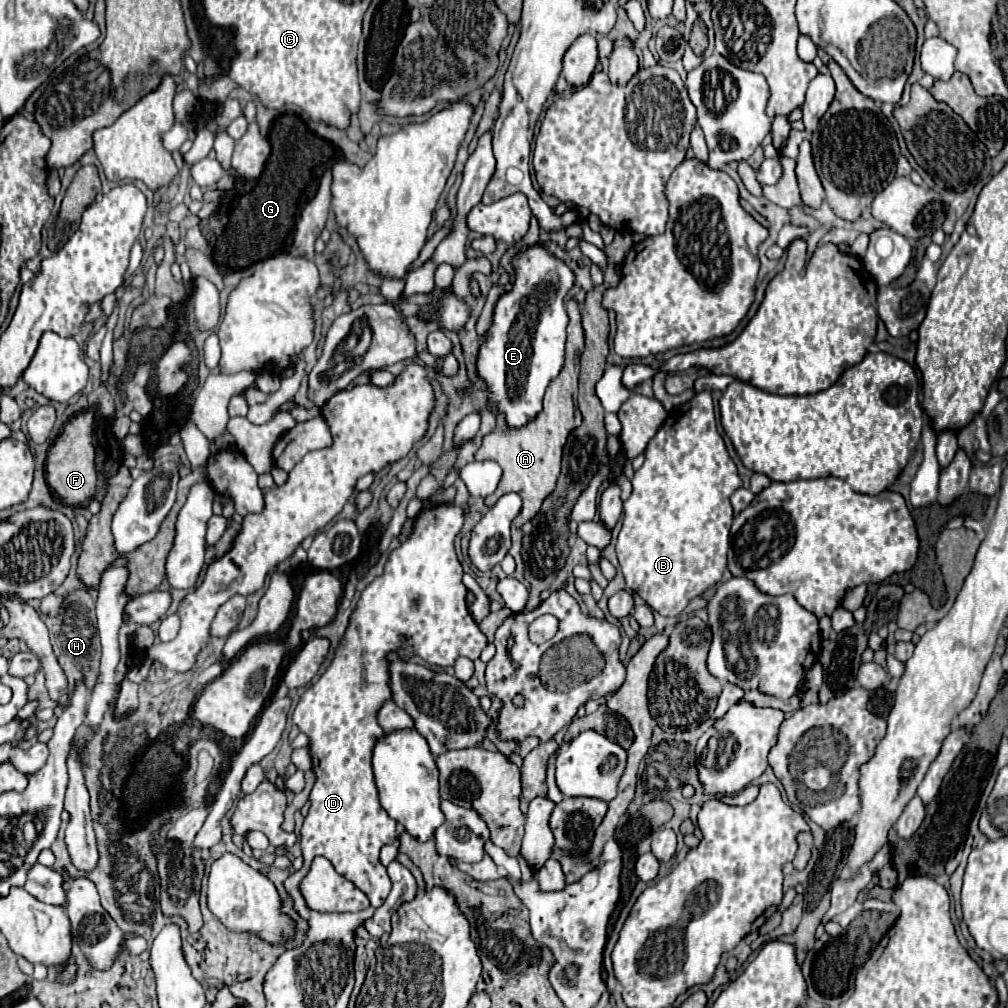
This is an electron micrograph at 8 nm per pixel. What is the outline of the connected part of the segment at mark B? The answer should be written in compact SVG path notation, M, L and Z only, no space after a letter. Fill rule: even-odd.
M708 390L698 392L690 402L674 408L648 442L644 454L646 460L632 478L632 494L624 502L624 524L616 542L616 554L626 588L636 592L662 616L678 616L692 598L714 588L726 570L728 536L734 518L730 496L742 486L742 480L718 434L714 402Z

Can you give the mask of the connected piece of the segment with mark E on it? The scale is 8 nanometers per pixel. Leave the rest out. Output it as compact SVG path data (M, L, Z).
M542 244L520 252L514 258L514 268L516 268L516 280L512 284L512 292L502 294L494 312L494 324L488 332L486 342L480 348L478 374L480 378L484 378L488 392L492 394L492 400L498 406L498 412L506 414L508 426L522 428L542 410L544 390L550 384L550 380L558 376L564 364L564 342L566 342L566 326L568 326L564 296L574 284L574 274L564 262L548 254L548 250Z

